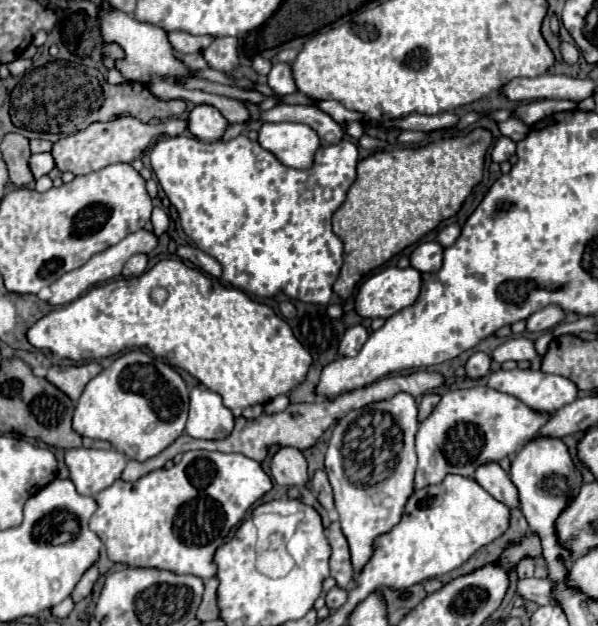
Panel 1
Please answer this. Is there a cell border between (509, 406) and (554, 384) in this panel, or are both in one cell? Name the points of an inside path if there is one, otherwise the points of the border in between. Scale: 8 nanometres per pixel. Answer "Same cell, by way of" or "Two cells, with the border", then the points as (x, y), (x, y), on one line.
Two cells, with the border (484, 381), (487, 387), (520, 399), (531, 411), (549, 415)

